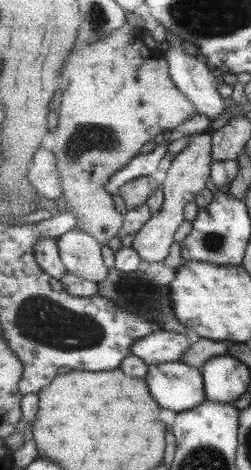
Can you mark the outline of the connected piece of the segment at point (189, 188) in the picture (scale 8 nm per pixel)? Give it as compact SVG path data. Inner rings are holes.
M201 132L191 135L190 145L186 146L185 150L173 159L162 186L166 199L161 212L151 217L150 223L139 232L131 247L143 258L143 261L164 263L169 257L171 248L175 244L175 234L177 234L179 226L185 222L185 206L189 202L193 202L197 198L197 194L207 188L209 180L212 180L212 166L215 161L212 155L213 149L212 135Z

